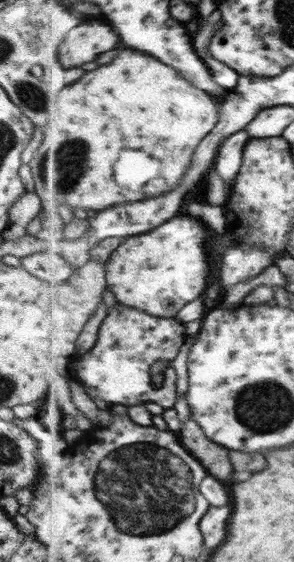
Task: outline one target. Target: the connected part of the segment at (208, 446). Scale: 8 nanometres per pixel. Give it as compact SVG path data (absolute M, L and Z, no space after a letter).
M189 418L184 421L178 433L181 436L181 442L206 466L211 476L221 481L231 477L233 464L230 449L208 438L196 419Z

